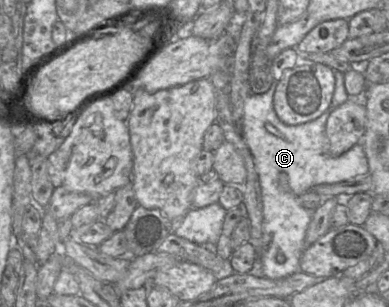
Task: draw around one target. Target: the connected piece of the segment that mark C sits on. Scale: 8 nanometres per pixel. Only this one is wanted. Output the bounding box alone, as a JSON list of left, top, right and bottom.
[240,70,369,279]

